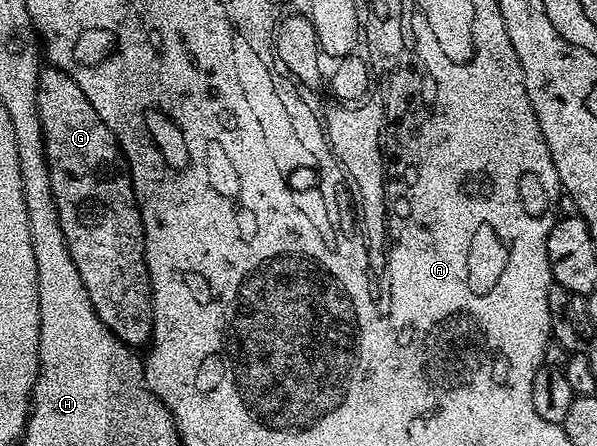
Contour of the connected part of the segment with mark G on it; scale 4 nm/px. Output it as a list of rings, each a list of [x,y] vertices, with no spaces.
[[[51,64],[45,65],[38,76],[38,116],[44,133],[46,164],[50,172],[50,188],[58,208],[62,236],[70,248],[70,256],[86,284],[94,312],[110,328],[119,342],[133,348],[147,347],[152,337],[152,285],[148,279],[148,265],[144,255],[144,225],[136,193],[132,187],[132,174],[116,137],[102,124],[102,116],[94,112],[94,104],[86,100],[86,92],[74,84],[66,72]]]

